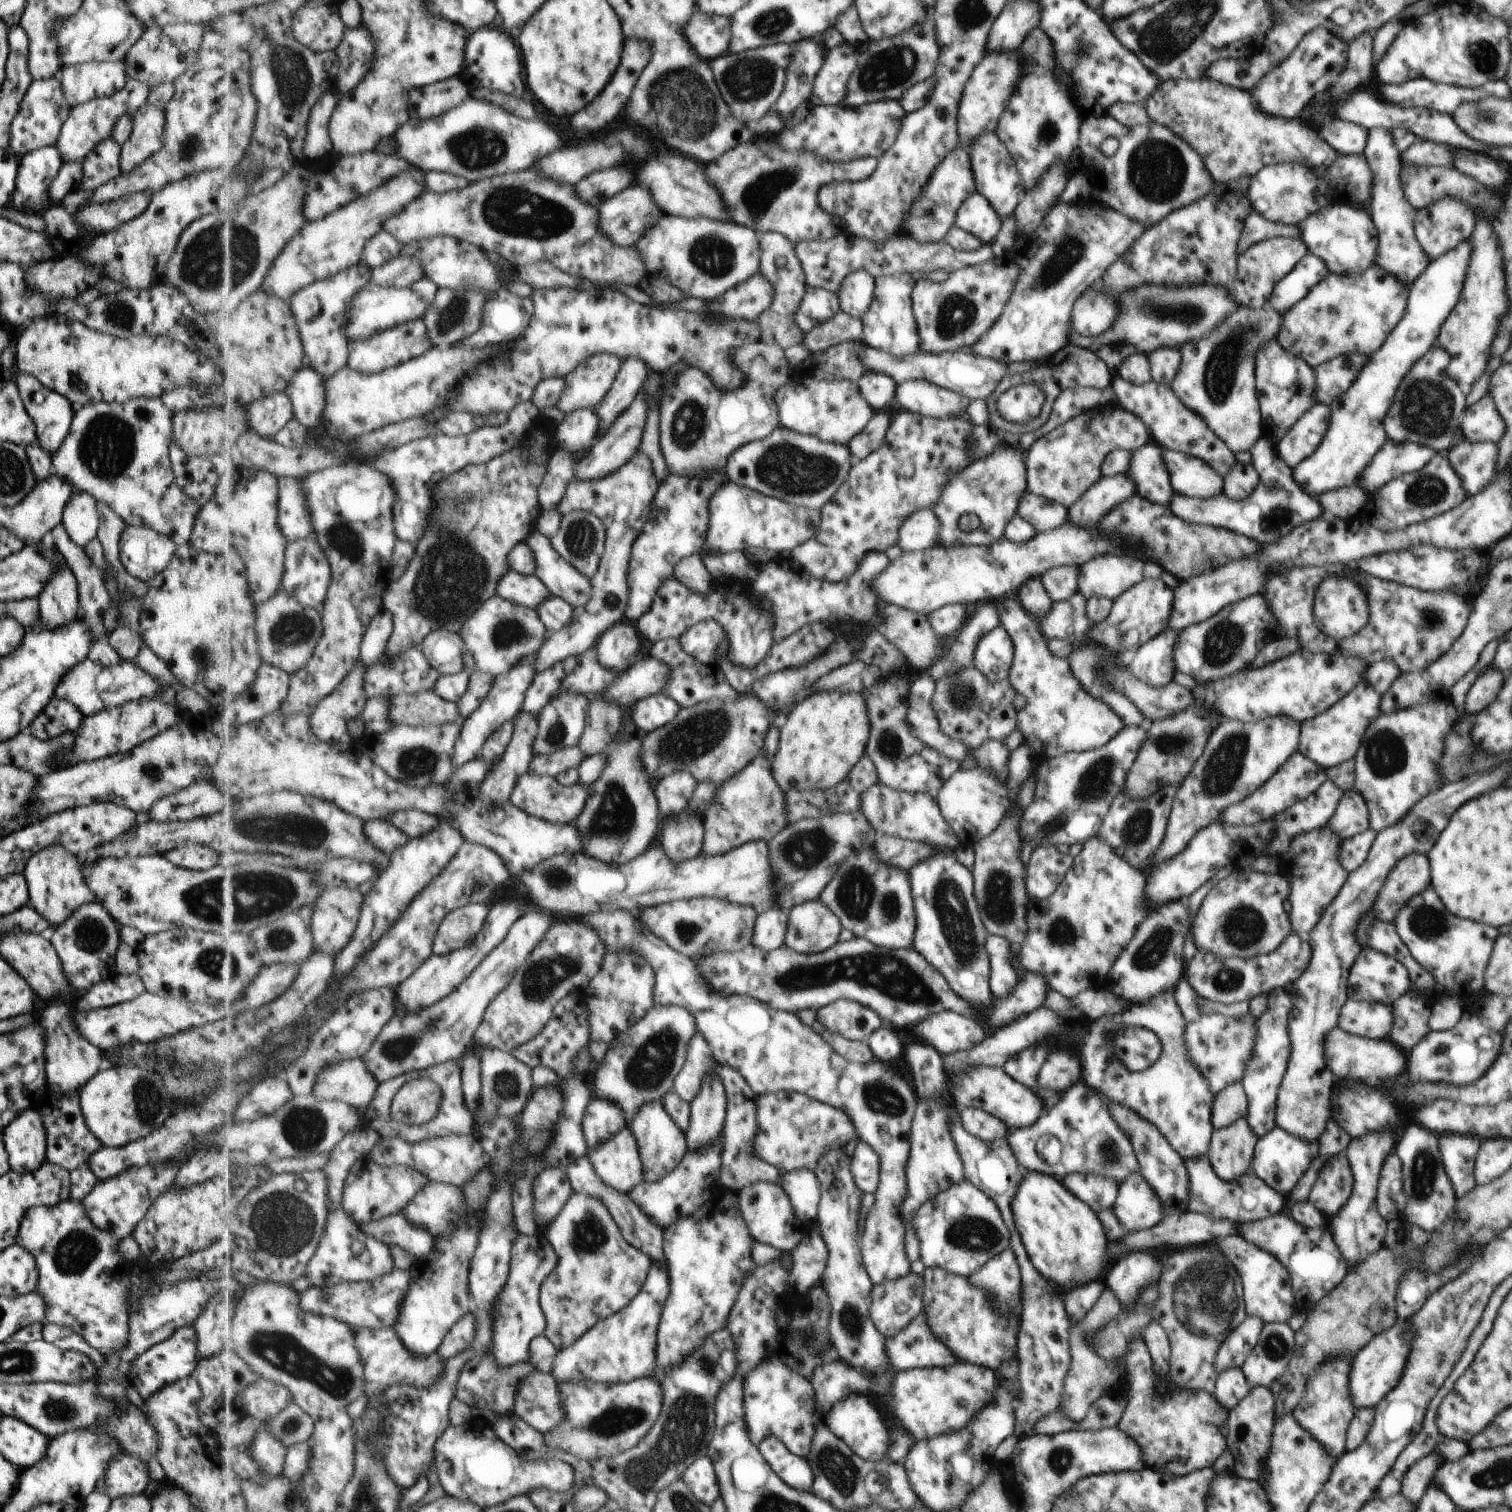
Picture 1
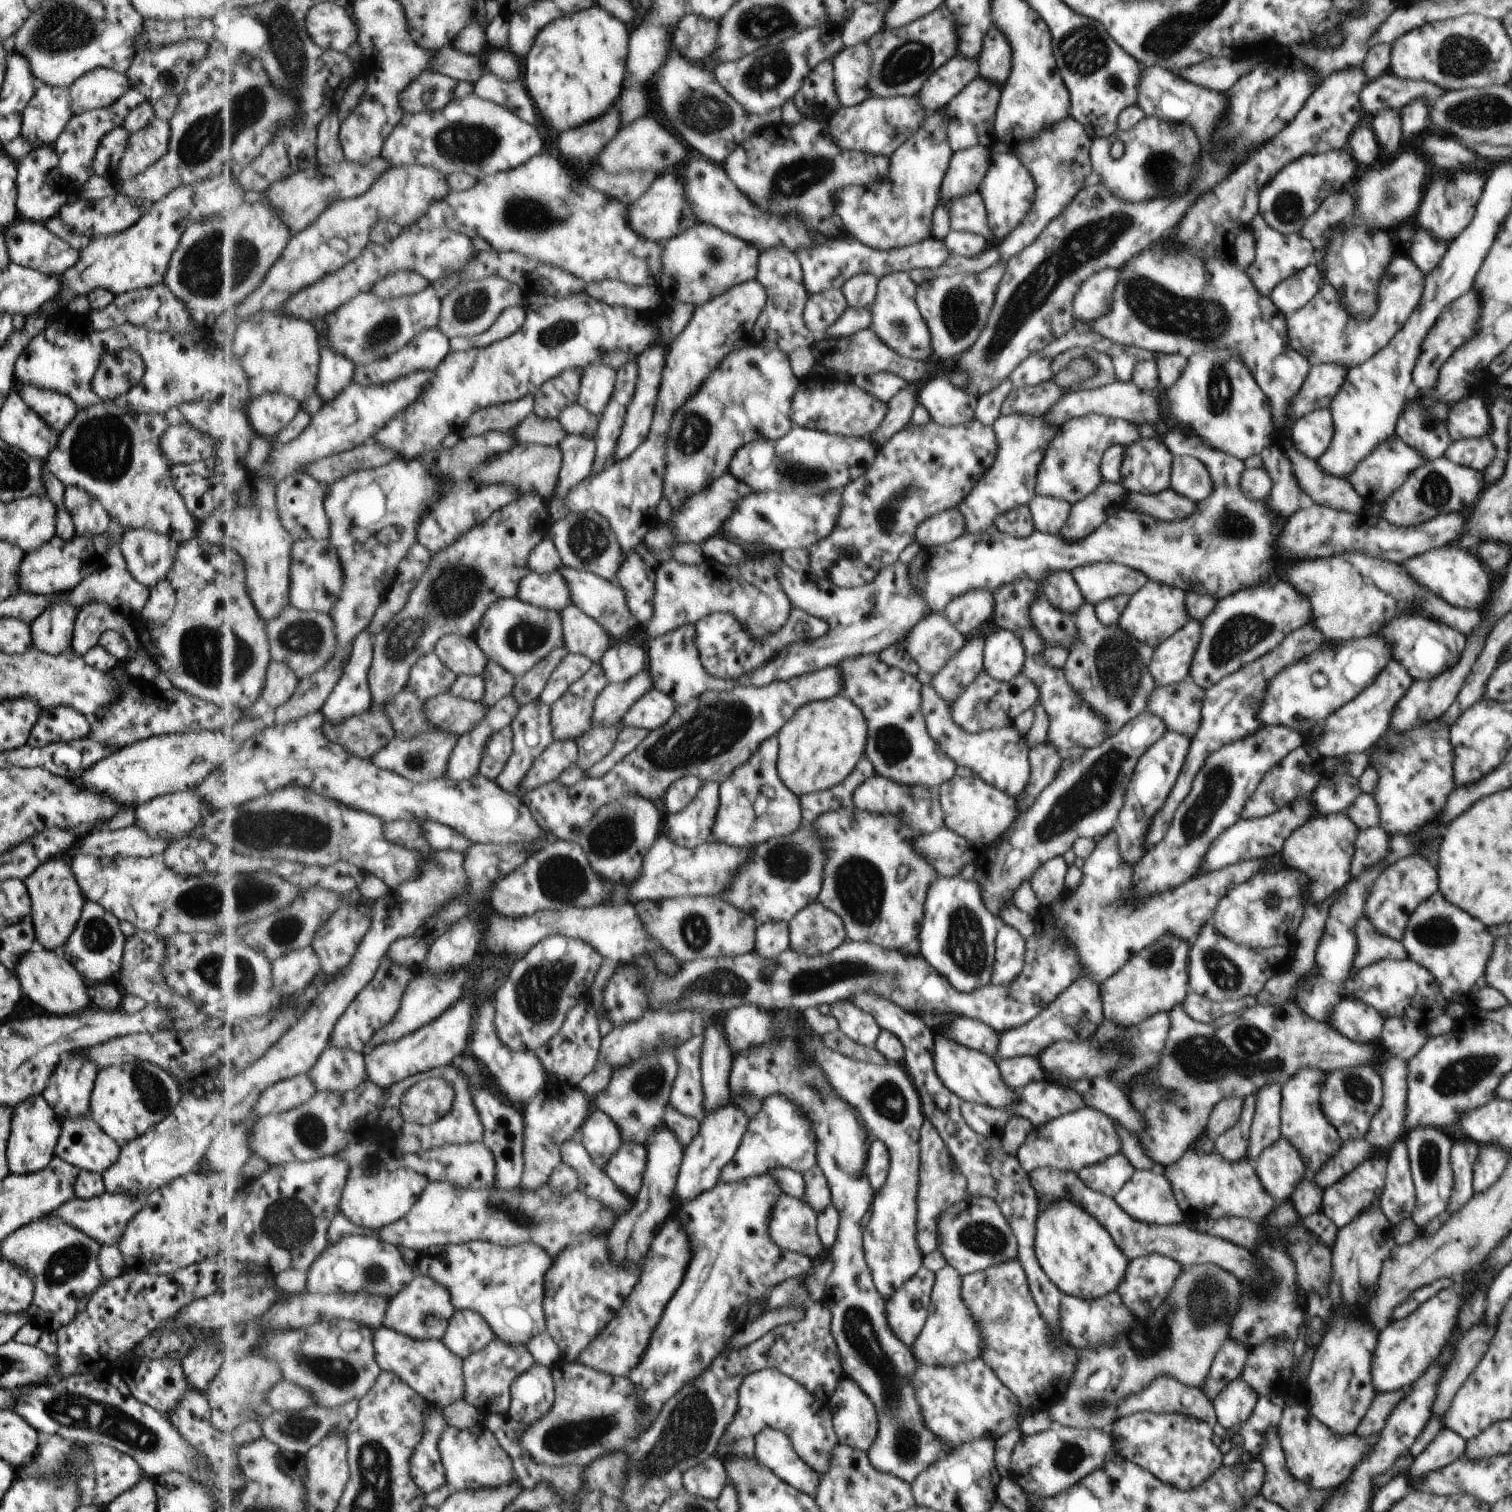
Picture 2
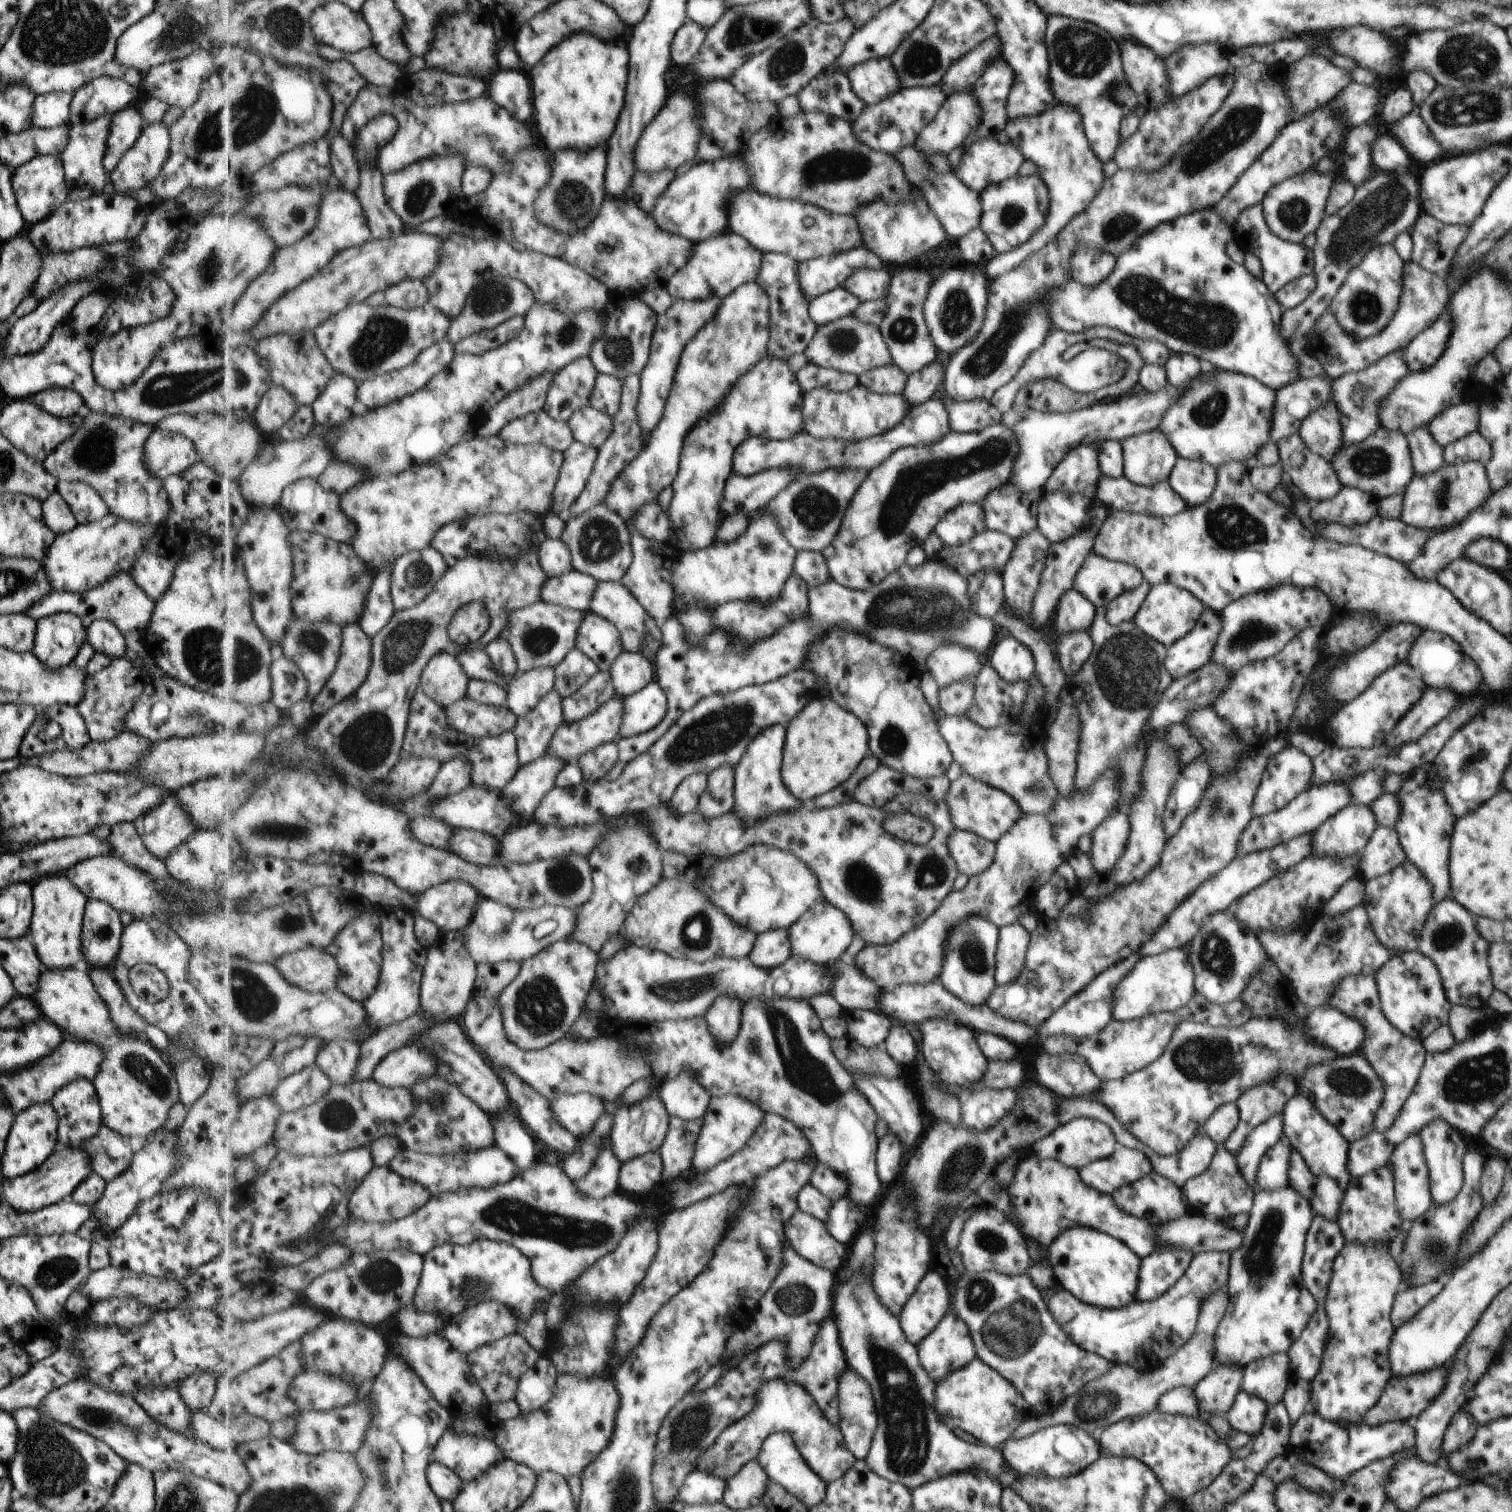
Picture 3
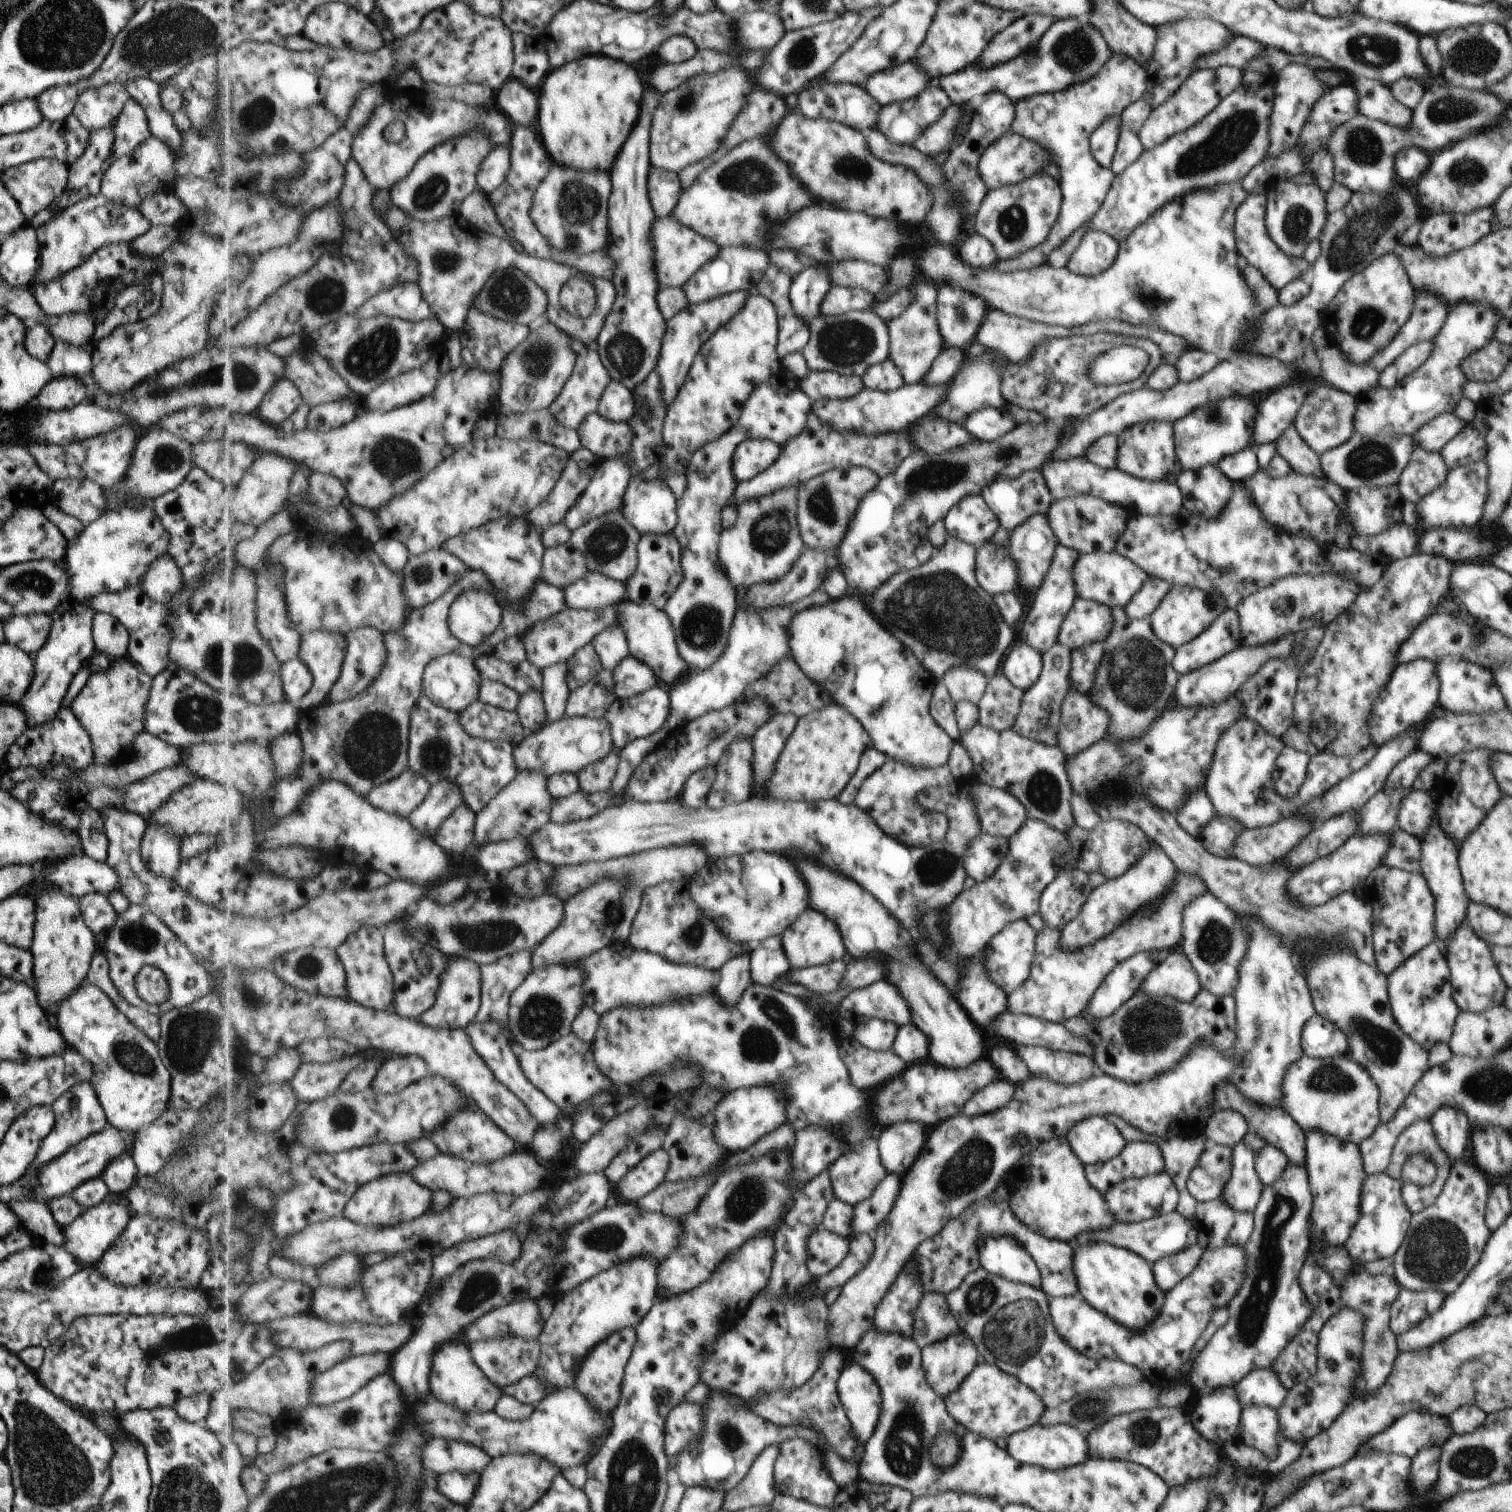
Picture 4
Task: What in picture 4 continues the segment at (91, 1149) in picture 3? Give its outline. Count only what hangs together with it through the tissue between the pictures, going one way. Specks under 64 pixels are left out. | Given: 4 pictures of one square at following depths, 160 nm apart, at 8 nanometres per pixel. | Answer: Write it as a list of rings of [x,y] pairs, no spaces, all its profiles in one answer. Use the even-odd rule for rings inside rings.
[[[129,1153],[115,1157],[100,1174],[110,1193],[121,1195],[131,1189],[137,1179],[136,1168]]]

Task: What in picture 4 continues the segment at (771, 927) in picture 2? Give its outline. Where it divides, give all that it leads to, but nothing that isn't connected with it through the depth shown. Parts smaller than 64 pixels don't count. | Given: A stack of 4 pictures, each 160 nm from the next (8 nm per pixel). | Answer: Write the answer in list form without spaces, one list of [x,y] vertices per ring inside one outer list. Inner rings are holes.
[[[782,936],[767,938],[754,945],[752,952],[752,980],[771,987],[792,969]]]

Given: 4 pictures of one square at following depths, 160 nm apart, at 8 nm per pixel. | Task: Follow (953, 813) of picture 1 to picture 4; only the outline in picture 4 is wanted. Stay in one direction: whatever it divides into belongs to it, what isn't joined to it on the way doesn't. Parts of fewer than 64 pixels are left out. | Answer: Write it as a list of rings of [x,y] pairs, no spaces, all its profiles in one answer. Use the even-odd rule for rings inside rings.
[[[979,782],[972,787],[972,797],[983,833],[1008,839],[1027,818],[1025,807],[1010,791]]]

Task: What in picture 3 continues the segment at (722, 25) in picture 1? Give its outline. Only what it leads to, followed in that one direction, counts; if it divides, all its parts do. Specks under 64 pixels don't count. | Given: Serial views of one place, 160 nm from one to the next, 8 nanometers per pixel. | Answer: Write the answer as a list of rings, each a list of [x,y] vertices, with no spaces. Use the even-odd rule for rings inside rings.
[[[687,20],[686,24],[675,35],[672,60],[679,66],[689,66],[705,45],[709,30],[695,21]]]

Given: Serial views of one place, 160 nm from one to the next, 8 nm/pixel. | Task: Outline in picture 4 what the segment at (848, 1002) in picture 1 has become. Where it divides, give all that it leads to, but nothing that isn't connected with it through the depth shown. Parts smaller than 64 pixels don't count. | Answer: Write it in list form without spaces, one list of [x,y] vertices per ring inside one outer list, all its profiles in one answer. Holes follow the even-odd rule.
[[[869,1019],[856,1025],[853,1036],[868,1049],[887,1051],[897,1036],[898,1027],[894,1022],[883,1019]]]

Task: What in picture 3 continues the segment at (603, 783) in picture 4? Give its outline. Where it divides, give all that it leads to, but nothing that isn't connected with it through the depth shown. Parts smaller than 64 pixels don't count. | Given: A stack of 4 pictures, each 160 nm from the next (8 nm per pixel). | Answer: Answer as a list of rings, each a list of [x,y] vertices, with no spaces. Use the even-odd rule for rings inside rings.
[[[617,742],[601,745],[598,749],[580,758],[579,766],[585,781],[603,781],[610,770],[617,764],[620,750]]]

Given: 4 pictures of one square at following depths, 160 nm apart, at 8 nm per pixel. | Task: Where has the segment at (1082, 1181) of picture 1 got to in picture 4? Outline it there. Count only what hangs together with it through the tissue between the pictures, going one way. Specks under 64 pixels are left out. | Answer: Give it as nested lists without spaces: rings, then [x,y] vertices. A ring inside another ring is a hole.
[[[1138,1137],[1109,1161],[1084,1165],[1087,1182],[1103,1194],[1125,1179],[1146,1177],[1164,1170],[1162,1151],[1157,1141]]]

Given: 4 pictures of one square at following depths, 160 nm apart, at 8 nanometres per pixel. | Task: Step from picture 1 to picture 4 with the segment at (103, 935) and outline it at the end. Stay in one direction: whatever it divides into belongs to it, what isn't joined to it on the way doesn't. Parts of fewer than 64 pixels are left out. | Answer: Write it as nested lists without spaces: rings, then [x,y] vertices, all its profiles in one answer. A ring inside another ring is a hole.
[[[99,893],[84,894],[75,899],[78,904],[82,921],[95,935],[106,934],[114,923],[116,913],[109,905],[105,895]]]

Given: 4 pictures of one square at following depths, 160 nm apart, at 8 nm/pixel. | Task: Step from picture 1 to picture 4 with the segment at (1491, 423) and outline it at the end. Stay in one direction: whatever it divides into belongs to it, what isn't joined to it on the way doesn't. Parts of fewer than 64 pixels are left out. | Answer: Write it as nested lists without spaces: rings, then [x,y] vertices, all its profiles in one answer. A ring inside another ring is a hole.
[[[1441,413],[1421,426],[1411,438],[1415,446],[1427,451],[1438,451],[1453,437],[1463,430],[1465,423],[1456,418],[1453,413]]]

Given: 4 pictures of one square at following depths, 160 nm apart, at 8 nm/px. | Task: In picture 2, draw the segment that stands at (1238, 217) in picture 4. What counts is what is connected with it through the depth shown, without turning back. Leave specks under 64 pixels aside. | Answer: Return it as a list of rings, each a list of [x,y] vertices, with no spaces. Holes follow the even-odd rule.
[[[1256,216],[1251,220],[1248,229],[1254,238],[1254,257],[1244,270],[1247,276],[1254,283],[1254,287],[1259,294],[1268,296],[1273,292],[1281,281],[1287,277],[1292,277],[1302,268],[1311,265],[1314,262],[1314,247],[1301,234],[1291,233],[1289,235],[1279,234],[1279,231],[1272,229],[1262,218]]]

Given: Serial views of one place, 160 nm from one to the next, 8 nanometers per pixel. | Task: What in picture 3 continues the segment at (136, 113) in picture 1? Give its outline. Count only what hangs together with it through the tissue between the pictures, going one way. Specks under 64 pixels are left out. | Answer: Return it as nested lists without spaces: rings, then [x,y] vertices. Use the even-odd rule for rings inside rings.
[[[162,121],[143,124],[133,146],[123,153],[115,168],[107,174],[107,182],[112,186],[112,190],[115,193],[131,195],[136,190],[150,185],[152,180],[159,174],[167,158],[169,141],[168,127]]]

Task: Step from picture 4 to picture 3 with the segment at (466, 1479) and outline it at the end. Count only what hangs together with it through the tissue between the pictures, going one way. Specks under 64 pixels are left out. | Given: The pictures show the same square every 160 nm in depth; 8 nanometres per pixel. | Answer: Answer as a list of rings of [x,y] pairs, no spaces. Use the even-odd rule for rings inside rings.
[[[437,1461],[429,1465],[427,1476],[432,1489],[440,1500],[450,1500],[451,1503],[459,1496],[467,1483],[457,1471]]]

